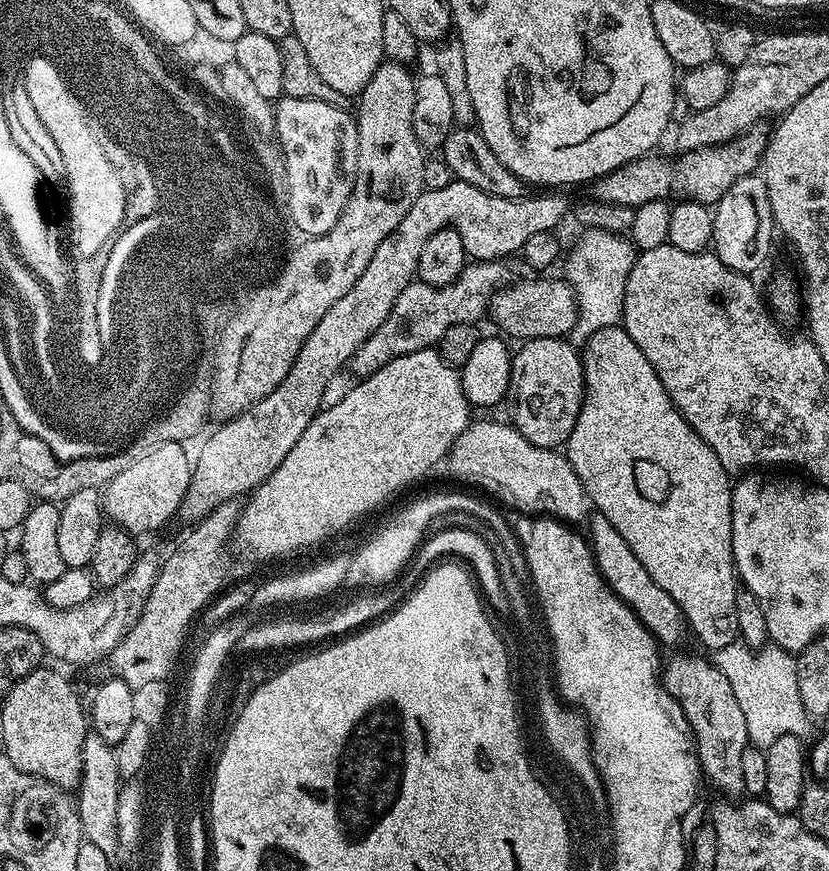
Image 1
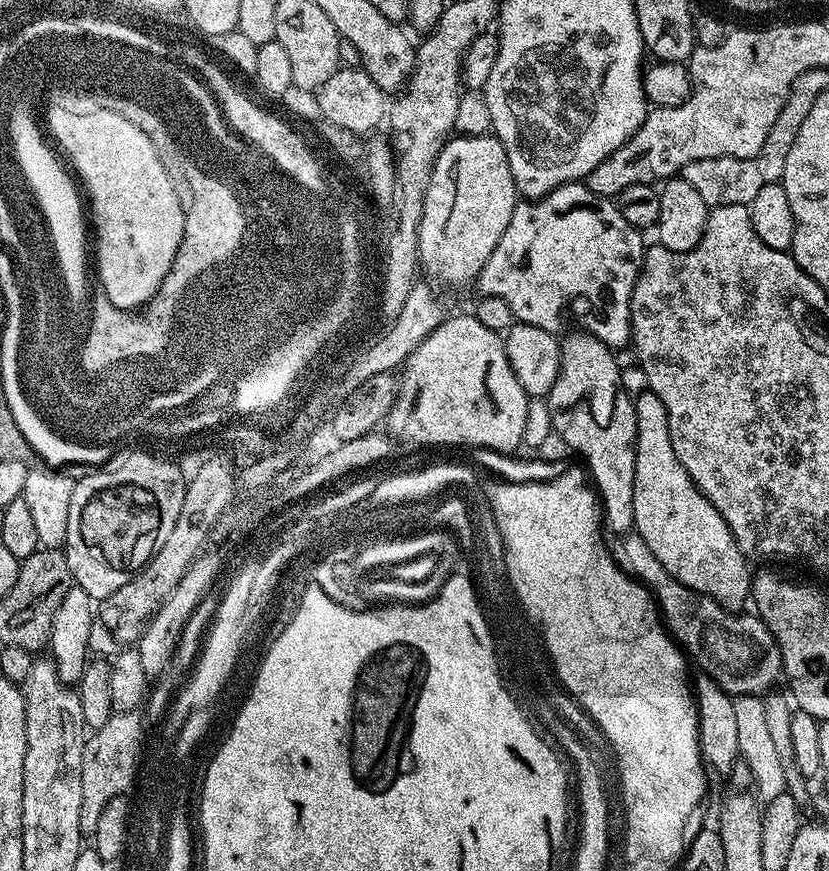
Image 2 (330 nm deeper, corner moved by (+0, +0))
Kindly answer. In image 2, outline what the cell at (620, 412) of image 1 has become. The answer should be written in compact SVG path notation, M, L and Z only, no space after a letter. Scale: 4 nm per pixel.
M651 390L634 400L636 406L636 453L634 454L634 522L633 529L650 546L650 554L666 566L666 570L682 586L694 590L703 596L709 596L721 606L729 610L740 610L744 603L749 603L752 595L754 572L748 569L750 561L738 546L730 526L714 510L711 502L702 495L698 486L686 474L686 466L678 462L678 454L674 454L674 446L670 442L670 426L666 418L666 406L662 406L662 398Z

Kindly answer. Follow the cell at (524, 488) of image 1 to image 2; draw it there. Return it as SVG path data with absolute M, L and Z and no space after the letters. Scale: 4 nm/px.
M634 530L621 535L619 540L620 552L615 553L616 563L632 579L640 581L652 593L657 609L664 621L665 629L671 633L677 645L686 650L691 659L692 656L696 659L696 664L700 667L699 671L703 675L714 678L718 682L718 686L722 686L722 690L733 698L737 696L760 696L771 693L777 687L775 684L783 675L781 650L774 634L758 615L740 616L744 614L737 614L735 611L724 608L716 600L711 600L709 596L703 596L686 586L682 586L682 582L674 579L666 570L666 566L662 566L662 562L658 562L658 558L654 558L654 554L650 554L650 546L646 546L646 542L642 542L642 538Z

